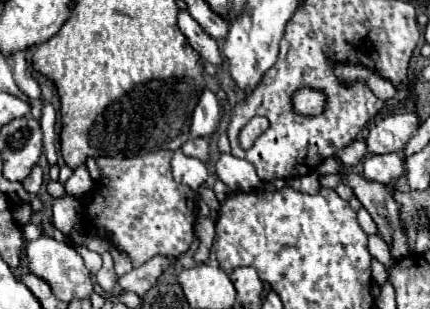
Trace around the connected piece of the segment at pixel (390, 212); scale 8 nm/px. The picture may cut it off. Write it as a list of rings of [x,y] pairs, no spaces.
[[[327,158],[319,166],[319,172],[321,174],[339,172],[343,176],[343,182],[355,190],[355,196],[361,200],[363,208],[373,216],[379,236],[389,244],[391,256],[395,260],[405,258],[411,252],[407,246],[407,236],[403,228],[399,226],[399,206],[391,196],[393,186],[367,182],[365,178],[359,178],[357,174],[345,174],[345,170],[337,164],[335,158]]]

